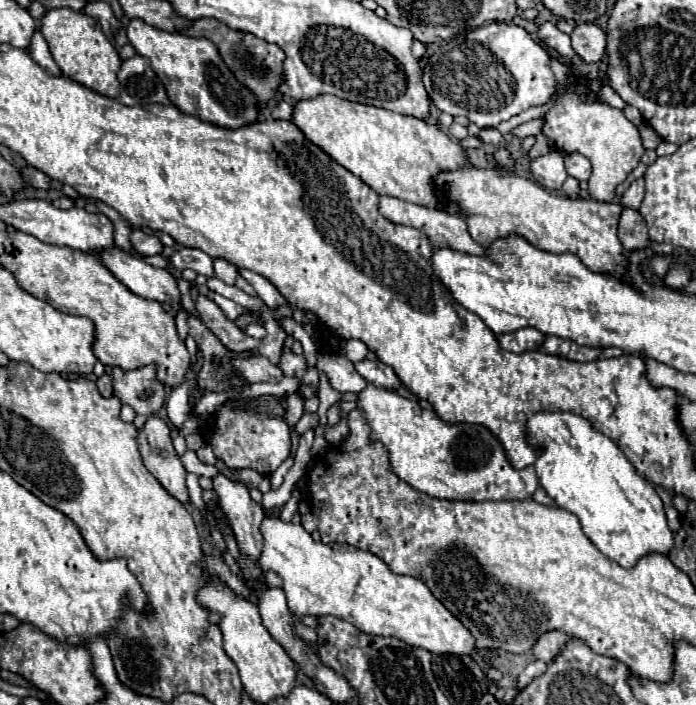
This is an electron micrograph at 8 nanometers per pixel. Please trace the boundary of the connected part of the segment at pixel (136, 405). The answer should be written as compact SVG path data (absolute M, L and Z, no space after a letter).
M143 366L129 372L113 368L111 378L115 396L137 414L155 414L165 402L165 386L155 378L155 366Z

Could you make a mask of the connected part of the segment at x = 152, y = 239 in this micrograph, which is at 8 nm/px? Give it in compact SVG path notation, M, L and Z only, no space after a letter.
M133 228L131 232L131 244L141 256L155 256L163 252L163 242L157 236L147 236L143 230Z

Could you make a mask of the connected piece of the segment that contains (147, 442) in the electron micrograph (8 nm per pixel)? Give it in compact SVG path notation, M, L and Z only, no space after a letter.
M149 416L147 424L139 430L137 442L147 470L173 498L177 498L181 504L187 504L189 502L189 492L185 484L187 472L173 450L169 426L161 418Z

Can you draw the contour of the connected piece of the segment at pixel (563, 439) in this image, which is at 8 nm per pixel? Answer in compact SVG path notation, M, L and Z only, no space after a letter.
M533 412L525 422L525 434L527 444L539 450L539 456L533 464L539 484L545 488L545 492L555 500L559 508L579 518L587 538L607 558L615 560L623 568L631 568L645 554L667 554L669 548L673 548L673 534L667 526L661 498L657 496L653 486L643 476L639 476L633 464L625 460L621 448L603 432L599 432L587 418L573 412Z

